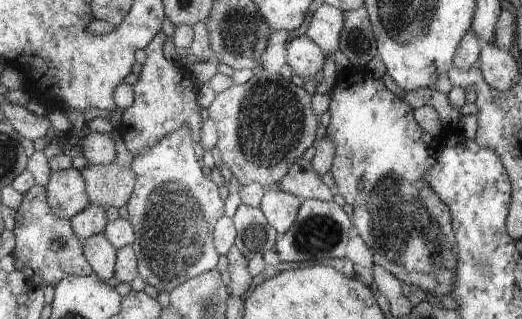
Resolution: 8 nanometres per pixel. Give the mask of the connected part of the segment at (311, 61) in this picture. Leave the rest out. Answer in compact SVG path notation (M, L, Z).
M306 35L300 36L298 38L293 39L286 45L287 48L287 64L292 67L292 71L297 73L300 77L305 80L310 80L314 77L315 73L319 73L319 71L325 70L327 68L326 65L327 59L325 58L325 54L323 50L313 43Z

